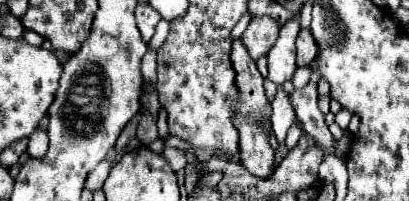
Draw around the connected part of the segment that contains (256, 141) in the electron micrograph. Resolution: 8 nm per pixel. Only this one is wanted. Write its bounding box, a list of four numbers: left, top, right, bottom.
[231,39,275,179]

